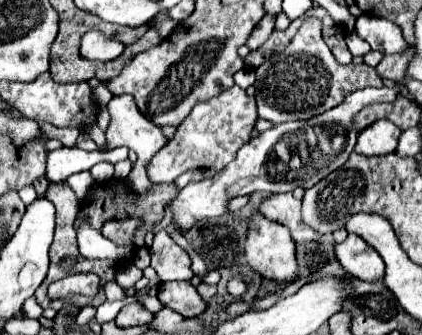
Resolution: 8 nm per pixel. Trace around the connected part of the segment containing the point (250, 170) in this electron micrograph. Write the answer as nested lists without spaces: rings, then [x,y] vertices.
[[[363,89],[351,93],[343,105],[333,107],[309,121],[291,121],[281,123],[245,143],[239,151],[235,161],[231,161],[223,171],[215,173],[211,179],[203,179],[199,183],[189,183],[179,191],[179,195],[171,201],[173,221],[181,231],[187,231],[195,221],[203,217],[217,217],[227,211],[227,201],[237,195],[249,195],[253,191],[261,193],[285,193],[293,191],[295,187],[309,189],[319,183],[327,173],[343,167],[349,159],[355,143],[357,131],[353,129],[353,115],[369,105],[369,103],[383,103],[395,101],[399,89]]]

